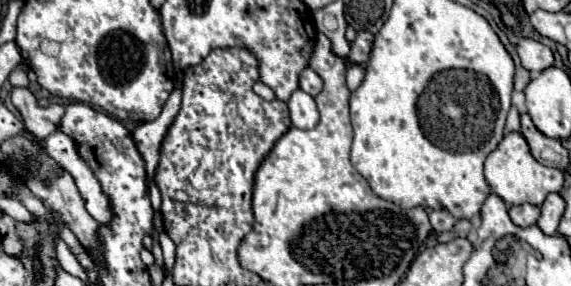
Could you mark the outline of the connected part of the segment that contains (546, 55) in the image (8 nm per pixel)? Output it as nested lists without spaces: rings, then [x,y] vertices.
[[[519,38],[515,48],[519,54],[521,66],[527,68],[529,72],[541,72],[541,70],[553,66],[553,60],[555,60],[553,52],[545,44],[541,44],[533,38]]]

